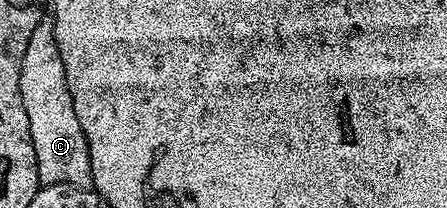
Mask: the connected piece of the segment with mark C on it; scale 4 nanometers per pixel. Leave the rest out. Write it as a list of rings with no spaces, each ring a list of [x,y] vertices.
[[[43,17],[32,37],[28,37],[28,49],[24,49],[20,65],[20,97],[24,101],[24,113],[28,113],[28,129],[36,149],[39,184],[93,188],[88,141],[76,117],[72,93],[68,93],[68,77],[64,77],[64,61],[60,61],[53,18]]]

